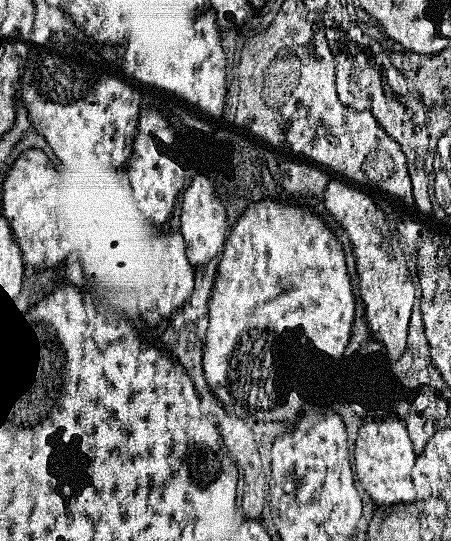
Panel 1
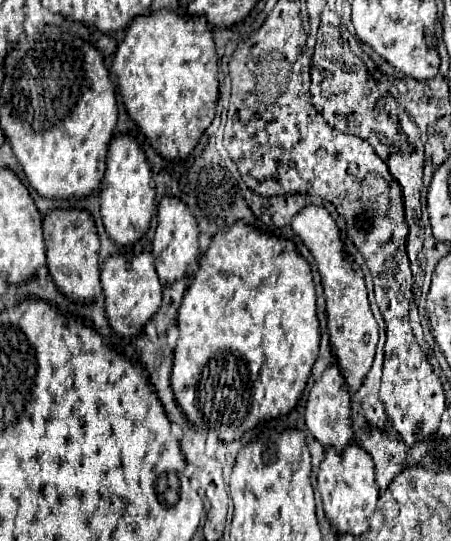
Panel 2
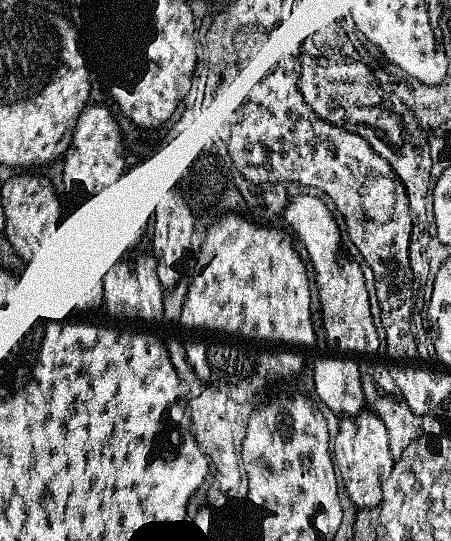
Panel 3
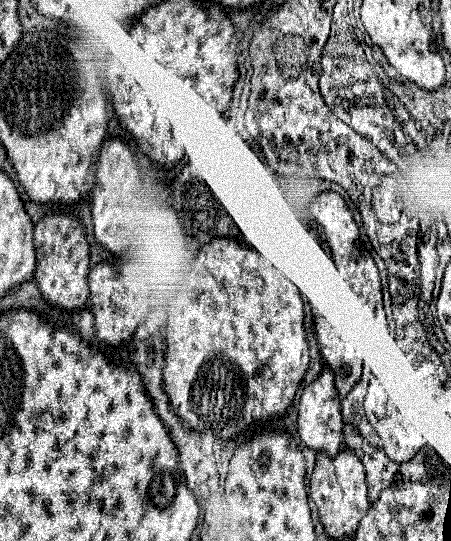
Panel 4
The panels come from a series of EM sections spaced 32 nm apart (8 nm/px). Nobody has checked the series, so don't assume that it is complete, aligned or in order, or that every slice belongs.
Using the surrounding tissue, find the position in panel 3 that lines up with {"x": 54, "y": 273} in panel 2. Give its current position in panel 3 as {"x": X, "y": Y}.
{"x": 13, "y": 241}

